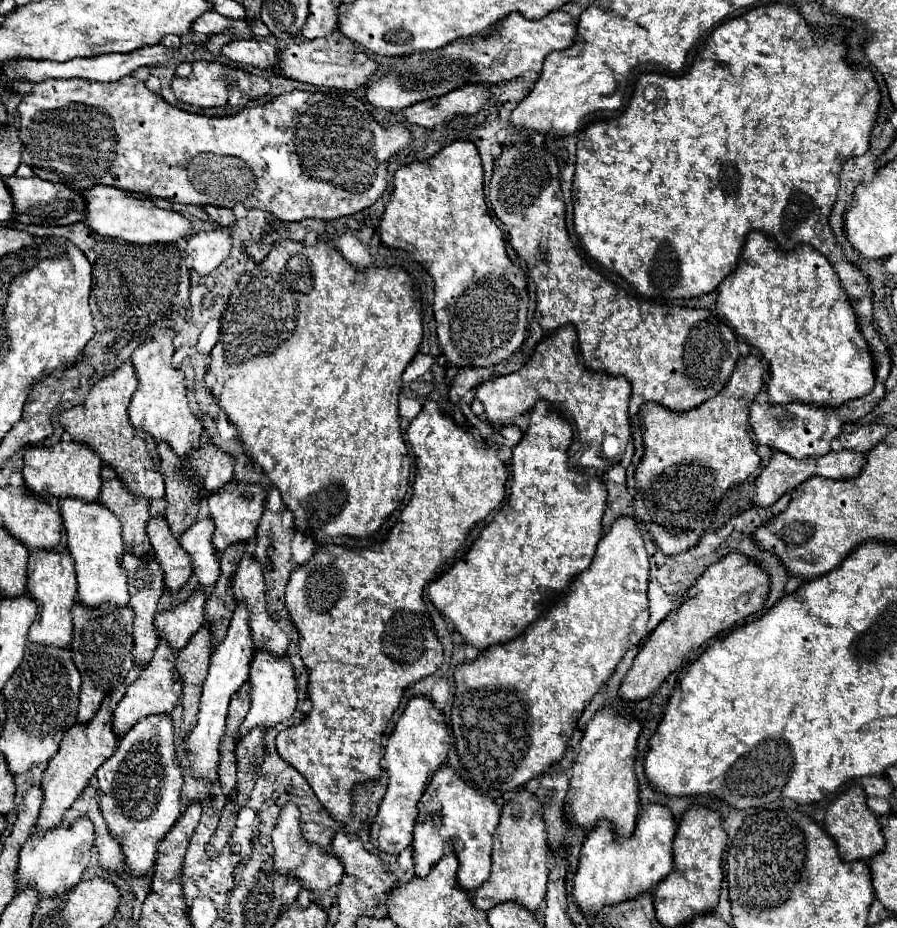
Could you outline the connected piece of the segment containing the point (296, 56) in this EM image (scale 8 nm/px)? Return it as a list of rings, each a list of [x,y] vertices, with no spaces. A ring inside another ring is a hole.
[[[332,32],[326,38],[308,40],[302,44],[288,44],[282,48],[284,54],[284,74],[286,78],[316,84],[316,86],[328,86],[336,90],[356,90],[362,88],[378,70],[378,64],[364,54],[354,42],[348,42],[338,32]]]

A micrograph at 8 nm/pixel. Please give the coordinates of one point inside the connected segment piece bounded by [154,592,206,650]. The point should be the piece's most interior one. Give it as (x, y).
(176, 626)

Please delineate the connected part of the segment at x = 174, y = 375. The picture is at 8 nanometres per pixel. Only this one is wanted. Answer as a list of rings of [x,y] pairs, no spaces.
[[[166,328],[152,342],[140,344],[140,348],[134,350],[130,360],[138,374],[138,388],[128,406],[128,416],[132,428],[144,430],[156,442],[166,442],[180,458],[188,458],[200,446],[200,434],[204,428],[188,408],[184,374],[170,366],[172,354],[172,332]]]

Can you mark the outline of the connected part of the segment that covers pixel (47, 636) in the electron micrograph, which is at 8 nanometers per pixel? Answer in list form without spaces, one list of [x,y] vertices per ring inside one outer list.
[[[68,550],[32,552],[28,562],[26,592],[38,606],[38,616],[30,626],[28,640],[34,644],[50,644],[50,646],[68,648],[72,642],[70,608],[76,602],[76,574],[74,574],[72,556],[68,554]]]

